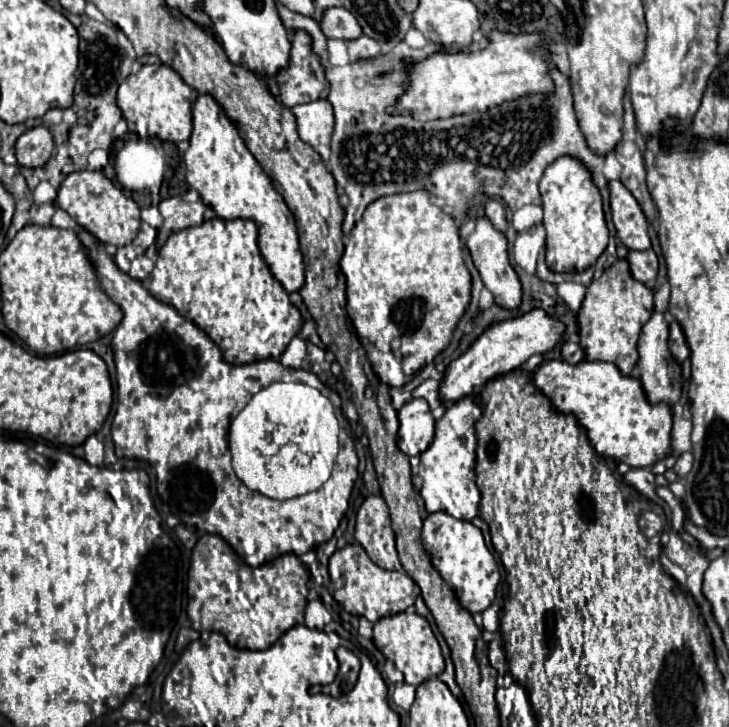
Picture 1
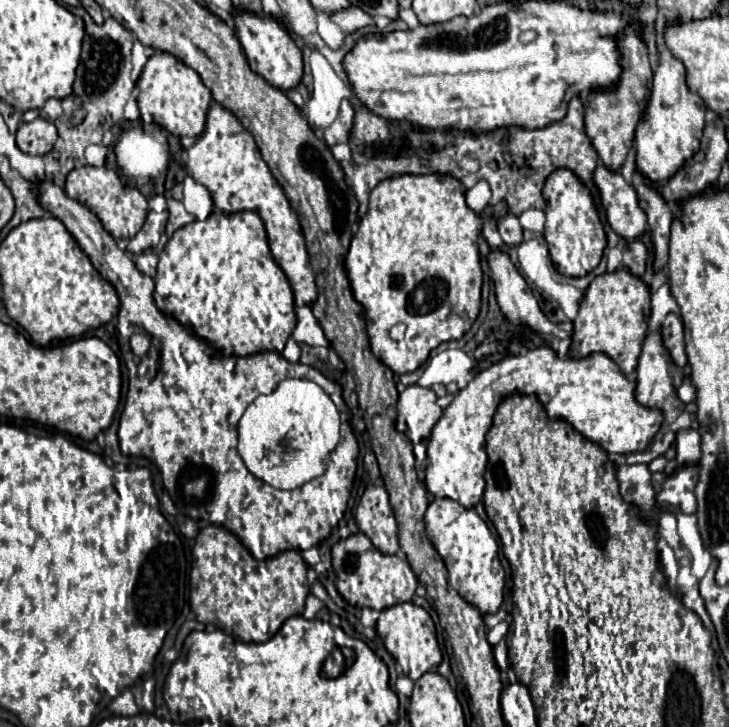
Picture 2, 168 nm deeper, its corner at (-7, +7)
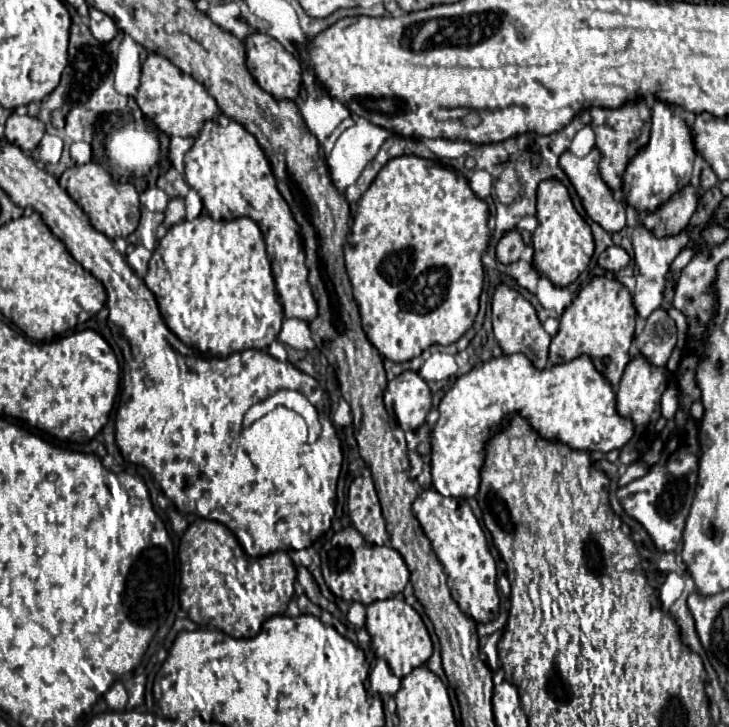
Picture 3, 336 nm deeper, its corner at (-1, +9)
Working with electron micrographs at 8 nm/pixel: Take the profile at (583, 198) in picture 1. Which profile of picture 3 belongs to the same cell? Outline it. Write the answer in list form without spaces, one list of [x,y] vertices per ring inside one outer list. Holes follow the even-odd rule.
[[[544,180],[538,186],[538,226],[532,234],[534,266],[554,286],[572,284],[590,264],[594,254],[594,238],[586,220],[576,212],[568,188],[560,180]]]

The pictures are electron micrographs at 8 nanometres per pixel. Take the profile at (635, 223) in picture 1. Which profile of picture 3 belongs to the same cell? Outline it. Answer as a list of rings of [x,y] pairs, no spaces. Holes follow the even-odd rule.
[[[592,148],[592,152],[588,156],[584,156],[584,158],[578,158],[572,152],[564,152],[560,164],[562,164],[562,170],[568,174],[572,186],[576,188],[578,196],[582,198],[582,204],[584,204],[588,216],[594,222],[598,222],[606,232],[614,234],[614,232],[620,232],[626,226],[626,206],[624,206],[624,202],[616,202],[612,190],[602,180],[600,172],[598,172],[598,160],[600,160],[600,152],[596,148]]]

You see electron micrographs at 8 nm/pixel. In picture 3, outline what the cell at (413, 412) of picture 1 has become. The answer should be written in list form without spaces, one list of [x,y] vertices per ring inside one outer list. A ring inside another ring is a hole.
[[[402,372],[384,392],[384,402],[392,402],[394,416],[404,432],[418,430],[432,408],[432,392],[416,372]]]

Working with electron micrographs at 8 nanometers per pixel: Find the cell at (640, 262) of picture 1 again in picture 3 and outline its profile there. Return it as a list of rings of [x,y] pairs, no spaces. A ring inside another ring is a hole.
[[[610,246],[610,248],[606,248],[606,250],[600,254],[600,258],[598,258],[598,264],[600,264],[602,268],[614,270],[614,272],[622,270],[624,266],[628,266],[628,262],[630,262],[630,256],[628,256],[628,252],[626,252],[624,248],[620,248],[620,246]]]

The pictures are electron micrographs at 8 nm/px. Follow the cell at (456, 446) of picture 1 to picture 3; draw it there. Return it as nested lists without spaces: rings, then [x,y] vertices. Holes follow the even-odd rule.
[[[510,354],[510,356],[492,358],[484,364],[478,364],[468,374],[460,376],[452,384],[452,388],[442,396],[438,410],[440,410],[440,418],[430,438],[432,486],[442,496],[454,496],[454,498],[470,498],[478,492],[480,468],[484,462],[484,442],[494,432],[498,432],[498,428],[506,426],[514,414],[522,414],[524,418],[528,418],[534,430],[540,432],[540,436],[548,440],[562,440],[564,444],[570,444],[570,448],[574,450],[588,450],[588,452],[598,450],[606,454],[610,450],[626,446],[628,440],[634,436],[634,422],[618,414],[614,388],[596,370],[596,366],[592,364],[592,358],[586,354],[564,364],[548,366],[544,370],[536,368],[526,354]]]

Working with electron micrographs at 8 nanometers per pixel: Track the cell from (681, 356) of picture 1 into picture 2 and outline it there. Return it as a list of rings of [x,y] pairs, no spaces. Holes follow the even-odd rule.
[[[668,314],[666,320],[660,326],[662,342],[666,350],[670,352],[676,366],[686,366],[686,348],[684,348],[684,330],[682,330],[682,318],[678,314]]]

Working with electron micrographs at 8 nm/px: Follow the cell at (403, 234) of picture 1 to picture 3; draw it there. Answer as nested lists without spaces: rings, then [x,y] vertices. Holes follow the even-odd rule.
[[[400,156],[390,160],[382,172],[374,178],[372,186],[364,192],[362,200],[358,202],[358,210],[352,222],[352,230],[348,234],[348,242],[344,246],[344,260],[346,260],[346,270],[350,268],[350,282],[354,288],[354,300],[360,306],[360,316],[362,316],[362,328],[368,336],[368,340],[378,348],[378,352],[390,360],[390,362],[410,362],[412,358],[420,356],[422,350],[426,350],[432,344],[454,344],[472,324],[478,314],[478,298],[482,292],[482,282],[484,282],[484,266],[482,266],[482,252],[486,250],[488,244],[488,204],[480,200],[468,186],[468,180],[454,168],[448,168],[436,160],[424,160],[418,156]]]

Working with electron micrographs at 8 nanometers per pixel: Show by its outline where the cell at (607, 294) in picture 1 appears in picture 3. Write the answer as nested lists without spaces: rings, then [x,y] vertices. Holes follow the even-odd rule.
[[[596,276],[578,292],[572,306],[562,314],[560,330],[550,344],[550,362],[562,364],[578,358],[580,354],[588,354],[594,366],[606,376],[606,380],[612,386],[618,386],[630,360],[628,350],[634,336],[634,324],[636,310],[632,294],[614,278]]]

